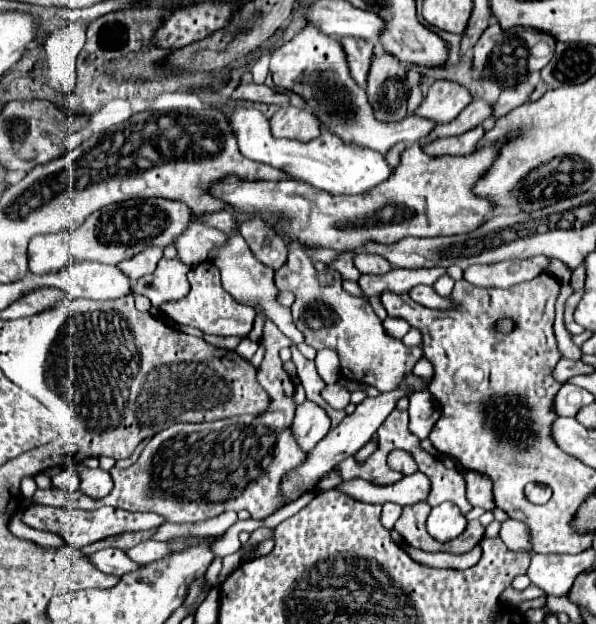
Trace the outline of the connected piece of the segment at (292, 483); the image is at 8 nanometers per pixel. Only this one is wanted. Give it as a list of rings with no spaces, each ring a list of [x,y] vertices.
[[[406,373],[406,377],[402,379],[402,383],[392,391],[392,393],[380,393],[378,397],[366,397],[360,405],[356,405],[356,411],[352,415],[348,415],[338,427],[330,429],[330,433],[308,453],[306,463],[302,465],[302,469],[298,469],[298,473],[292,473],[290,477],[286,477],[284,481],[284,493],[288,497],[288,501],[294,501],[300,493],[310,493],[314,491],[318,479],[328,473],[334,465],[338,465],[340,461],[344,461],[346,457],[354,455],[366,441],[372,439],[372,435],[376,433],[376,429],[382,425],[382,421],[392,413],[392,409],[396,407],[396,401],[400,397],[408,397],[412,391],[422,391],[428,387],[428,381],[414,375],[414,373]]]

